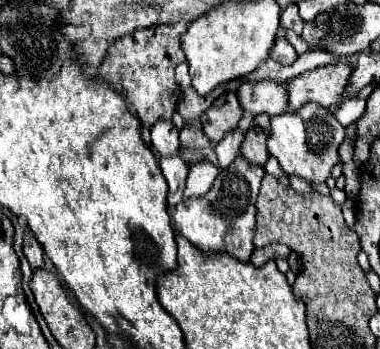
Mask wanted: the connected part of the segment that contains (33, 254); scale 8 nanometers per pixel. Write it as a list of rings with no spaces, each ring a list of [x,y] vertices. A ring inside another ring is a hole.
[[[25,231],[25,237],[23,237],[23,253],[25,253],[25,257],[27,257],[27,261],[31,263],[33,269],[45,265],[43,263],[43,249],[41,249],[41,245],[37,243],[37,239],[35,239],[35,235],[31,231]]]

